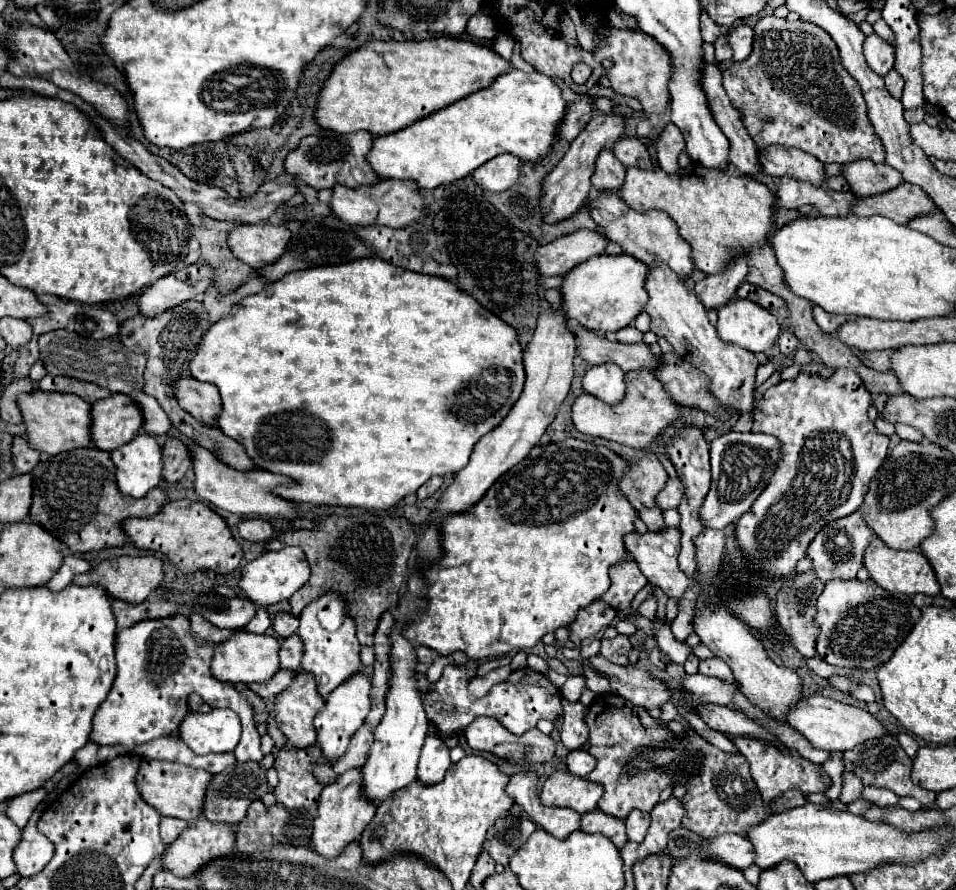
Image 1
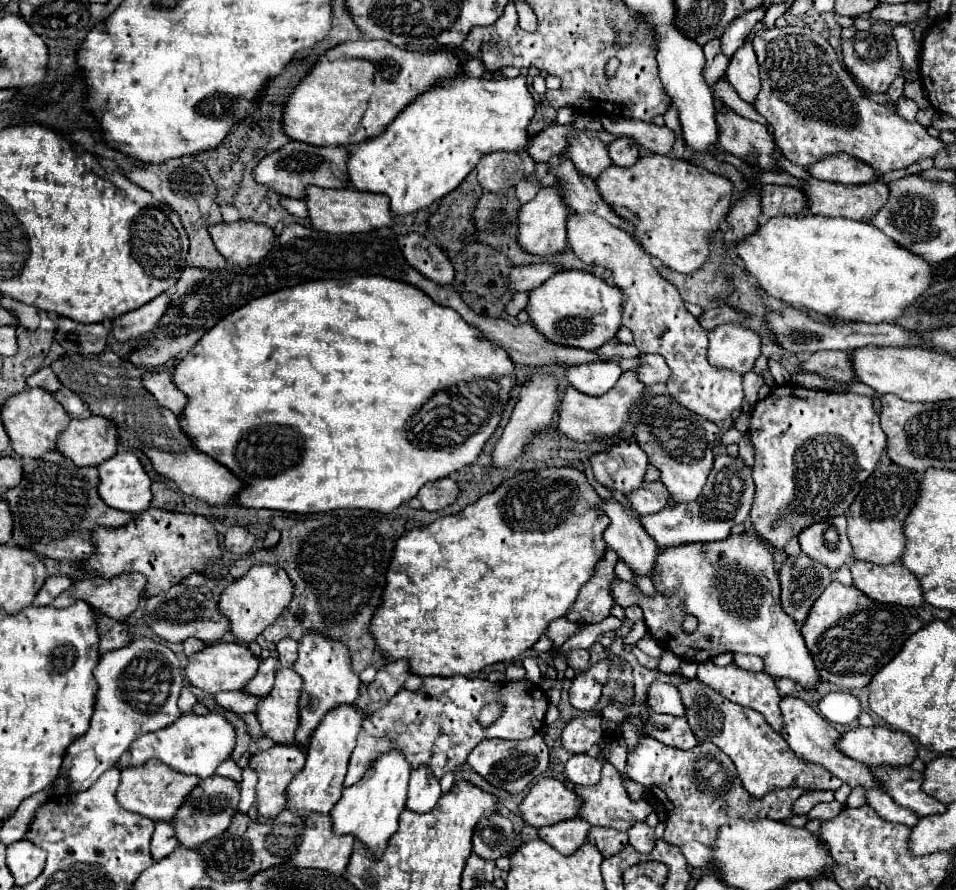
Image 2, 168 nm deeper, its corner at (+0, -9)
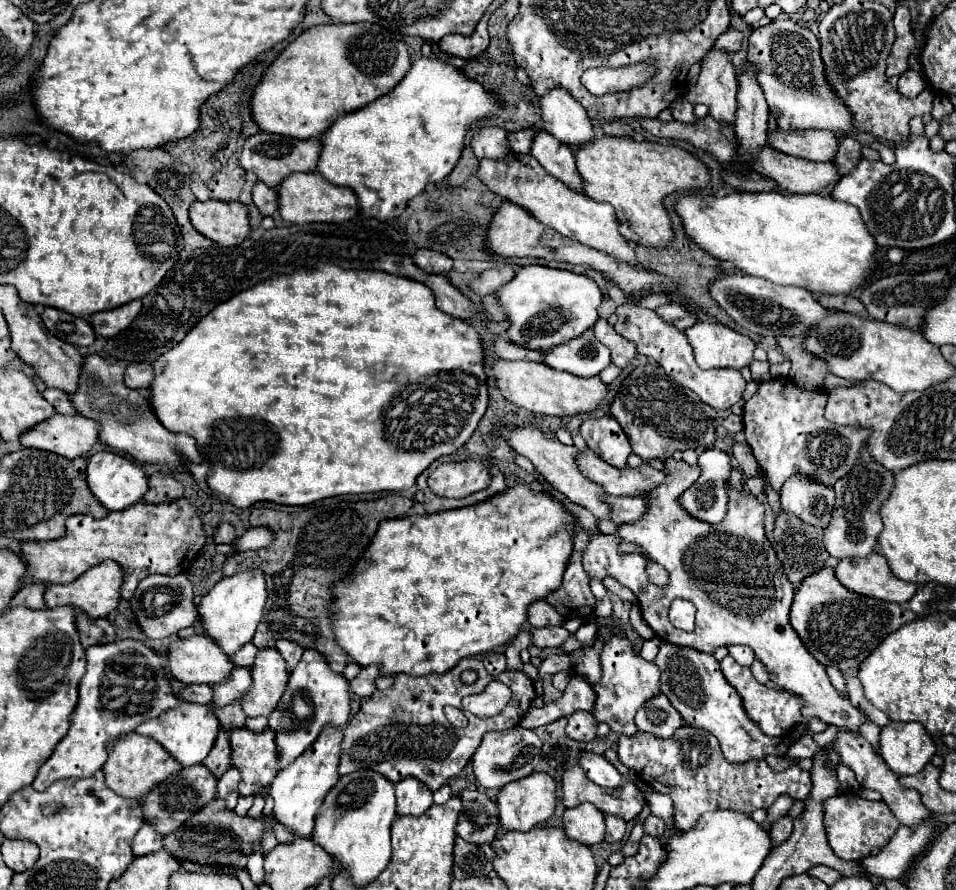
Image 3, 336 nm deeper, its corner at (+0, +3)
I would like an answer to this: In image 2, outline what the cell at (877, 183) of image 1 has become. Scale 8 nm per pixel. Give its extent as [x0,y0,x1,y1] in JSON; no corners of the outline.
[809,154,879,186]

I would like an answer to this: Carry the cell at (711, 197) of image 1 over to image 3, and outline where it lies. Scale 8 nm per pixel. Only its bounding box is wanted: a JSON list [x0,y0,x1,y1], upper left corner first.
[575,138,709,246]

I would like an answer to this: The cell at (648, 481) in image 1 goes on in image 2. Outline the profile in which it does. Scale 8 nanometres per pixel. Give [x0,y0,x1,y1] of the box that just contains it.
[591,440,649,496]

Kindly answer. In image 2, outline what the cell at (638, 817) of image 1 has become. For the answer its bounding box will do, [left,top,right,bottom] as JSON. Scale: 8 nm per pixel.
[629,822,655,854]

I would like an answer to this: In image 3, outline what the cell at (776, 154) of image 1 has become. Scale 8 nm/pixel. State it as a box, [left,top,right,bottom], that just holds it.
[685,48,737,124]

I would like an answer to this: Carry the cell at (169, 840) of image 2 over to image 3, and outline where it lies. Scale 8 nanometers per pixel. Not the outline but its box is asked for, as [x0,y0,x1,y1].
[131,824,163,856]

